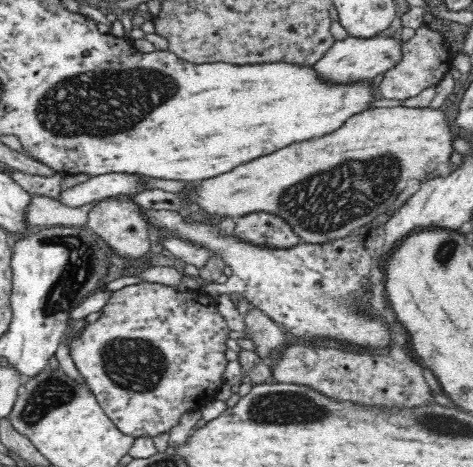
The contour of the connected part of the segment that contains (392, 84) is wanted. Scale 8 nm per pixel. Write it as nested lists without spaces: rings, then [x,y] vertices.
[[[423,25],[416,30],[413,37],[403,42],[401,61],[385,72],[383,81],[378,86],[378,91],[385,99],[404,100],[415,97],[423,89],[432,85],[437,86],[445,74],[450,71],[453,60],[453,50],[443,35]]]

